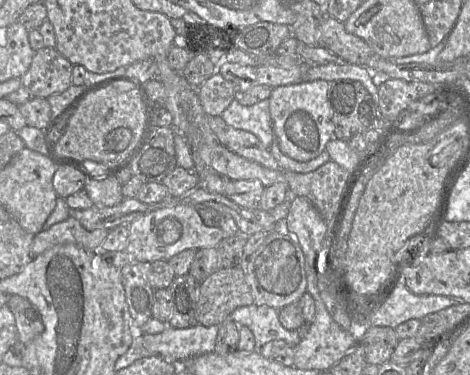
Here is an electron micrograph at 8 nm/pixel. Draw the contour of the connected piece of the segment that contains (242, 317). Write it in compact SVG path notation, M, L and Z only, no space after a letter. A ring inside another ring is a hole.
M256 304L239 307L234 310L228 319L234 321L239 326L248 327L254 334L255 351L273 340L284 340L291 346L295 346L300 342L299 330L285 329L278 318L279 311L275 308Z

